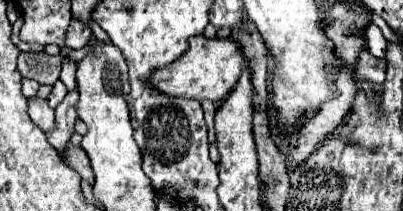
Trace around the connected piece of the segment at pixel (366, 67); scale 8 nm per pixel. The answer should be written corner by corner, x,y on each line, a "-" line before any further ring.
364,45
364,49
358,53
358,61
356,61
356,73
370,79
376,87
382,87
384,79
386,79
386,59
378,59
374,57
368,47

